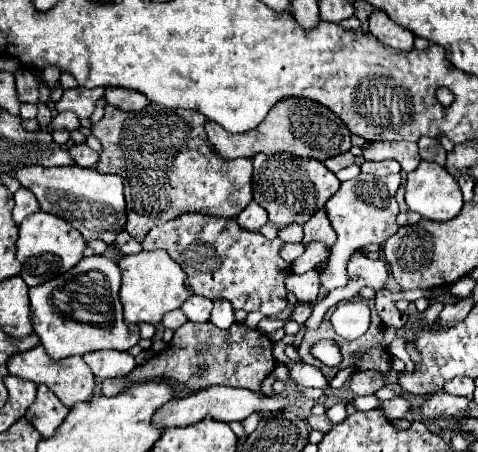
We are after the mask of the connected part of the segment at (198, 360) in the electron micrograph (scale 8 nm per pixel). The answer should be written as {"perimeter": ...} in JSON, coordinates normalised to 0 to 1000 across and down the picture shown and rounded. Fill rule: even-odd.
{"perimeter":[[[391,712],[366,730],[366,743],[345,779],[316,792],[308,805],[287,810],[266,836],[215,841],[215,872],[241,876],[253,872],[278,845],[308,841],[349,841],[362,836],[366,854],[391,854],[400,863],[429,863],[437,854],[492,854],[517,858],[542,872],[542,850],[575,814],[575,792],[567,783],[571,757],[542,726],[517,726],[513,717],[487,717],[475,730],[450,726],[441,712],[408,717]]]}

